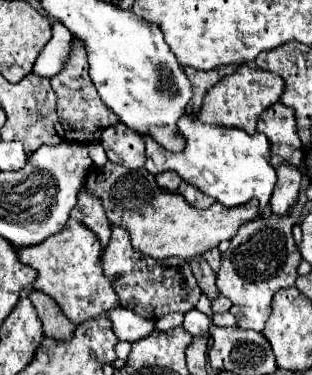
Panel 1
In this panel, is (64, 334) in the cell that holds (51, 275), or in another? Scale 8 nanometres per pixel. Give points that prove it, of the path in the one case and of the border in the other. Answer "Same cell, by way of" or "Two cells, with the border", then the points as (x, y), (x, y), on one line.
Two cells, with the border (32, 287), (38, 289), (39, 292), (44, 292), (51, 296), (62, 308), (65, 316), (76, 325)

